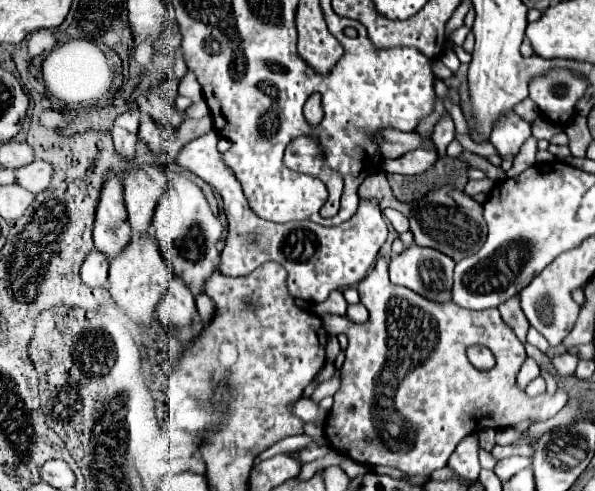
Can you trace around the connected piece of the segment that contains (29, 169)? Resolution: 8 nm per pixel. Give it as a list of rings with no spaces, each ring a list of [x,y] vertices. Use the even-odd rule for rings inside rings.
[[[34,160],[32,164],[22,166],[22,168],[16,170],[16,182],[20,186],[24,186],[26,190],[38,194],[38,192],[42,192],[50,186],[52,174],[54,174],[52,164],[48,164],[44,160]]]

